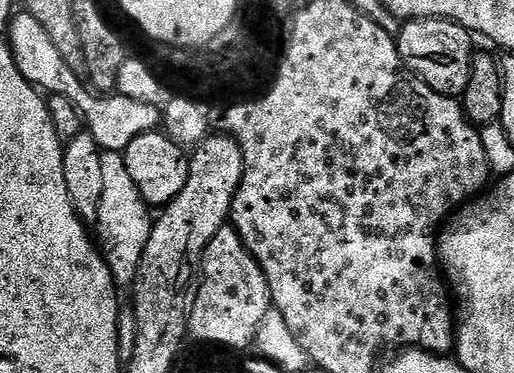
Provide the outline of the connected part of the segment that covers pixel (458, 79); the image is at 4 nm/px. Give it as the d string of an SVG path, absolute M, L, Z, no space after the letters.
M409 19L400 26L397 36L403 64L425 85L452 97L462 97L471 80L471 61L477 52L471 39L472 32L451 19Z

